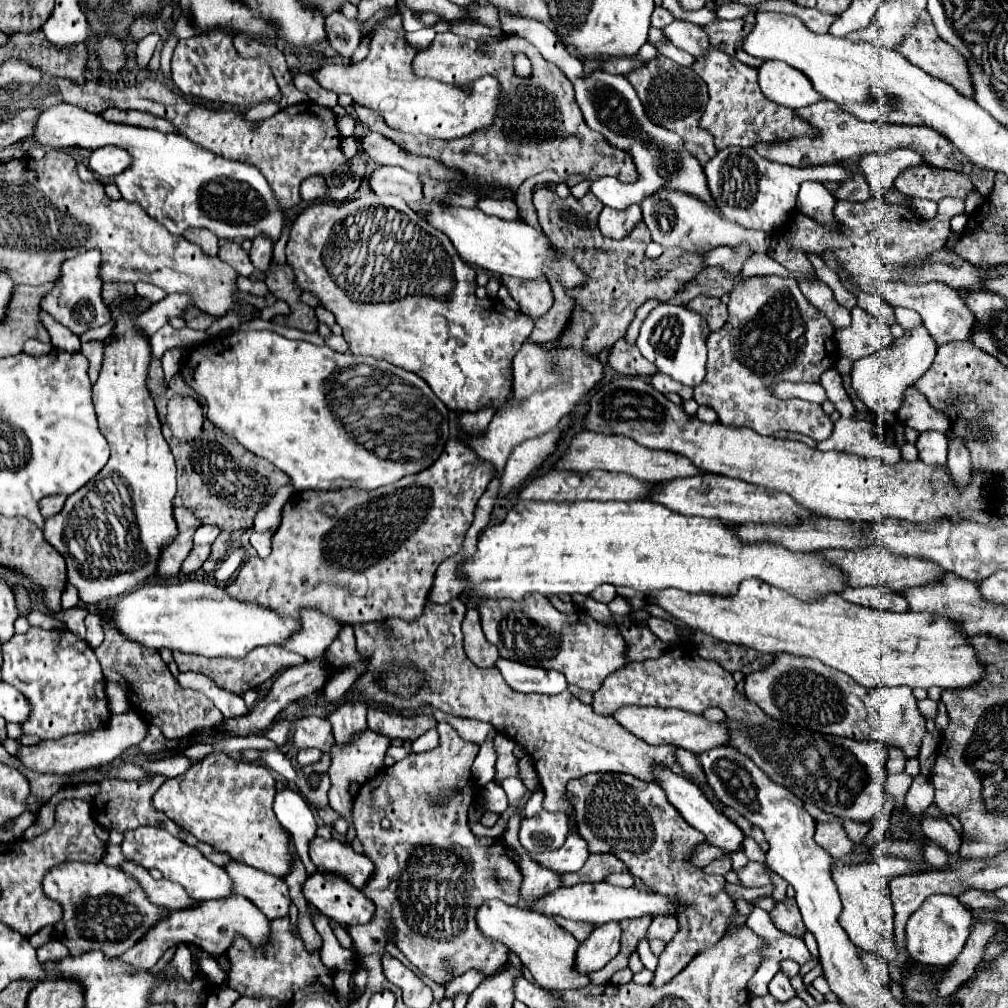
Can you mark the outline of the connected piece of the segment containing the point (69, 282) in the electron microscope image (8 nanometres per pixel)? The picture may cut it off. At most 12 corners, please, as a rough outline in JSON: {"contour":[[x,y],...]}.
{"contour":[[98,251],[64,261],[42,309],[72,333],[110,321]]}

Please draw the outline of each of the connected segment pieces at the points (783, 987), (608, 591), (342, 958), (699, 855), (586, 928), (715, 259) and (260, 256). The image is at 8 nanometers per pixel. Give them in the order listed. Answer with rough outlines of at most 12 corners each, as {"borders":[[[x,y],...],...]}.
{"borders":[[[784,973],[770,981],[770,995],[776,1001],[790,1001],[796,989]],[[602,584],[590,596],[608,604],[616,595],[613,585]],[[324,915],[314,919],[320,933],[322,961],[332,969],[352,971],[356,961],[332,933]],[[708,841],[694,847],[692,865],[708,863],[726,857],[726,853]],[[553,917],[558,925],[572,933],[579,942],[590,935],[590,923]],[[730,247],[709,251],[702,259],[704,267],[719,266],[734,256]],[[258,235],[250,249],[254,267],[266,271],[274,241]]]}

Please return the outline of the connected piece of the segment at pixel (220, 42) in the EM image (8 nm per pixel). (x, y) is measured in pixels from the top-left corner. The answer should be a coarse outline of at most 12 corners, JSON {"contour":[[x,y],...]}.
{"contour":[[226,33],[178,41],[172,81],[240,109],[278,99],[262,57]]}

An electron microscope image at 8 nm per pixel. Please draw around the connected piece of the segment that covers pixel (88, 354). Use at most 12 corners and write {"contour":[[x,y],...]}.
{"contour":[[101,341],[81,344],[81,353],[89,361],[92,384],[104,359]]}

